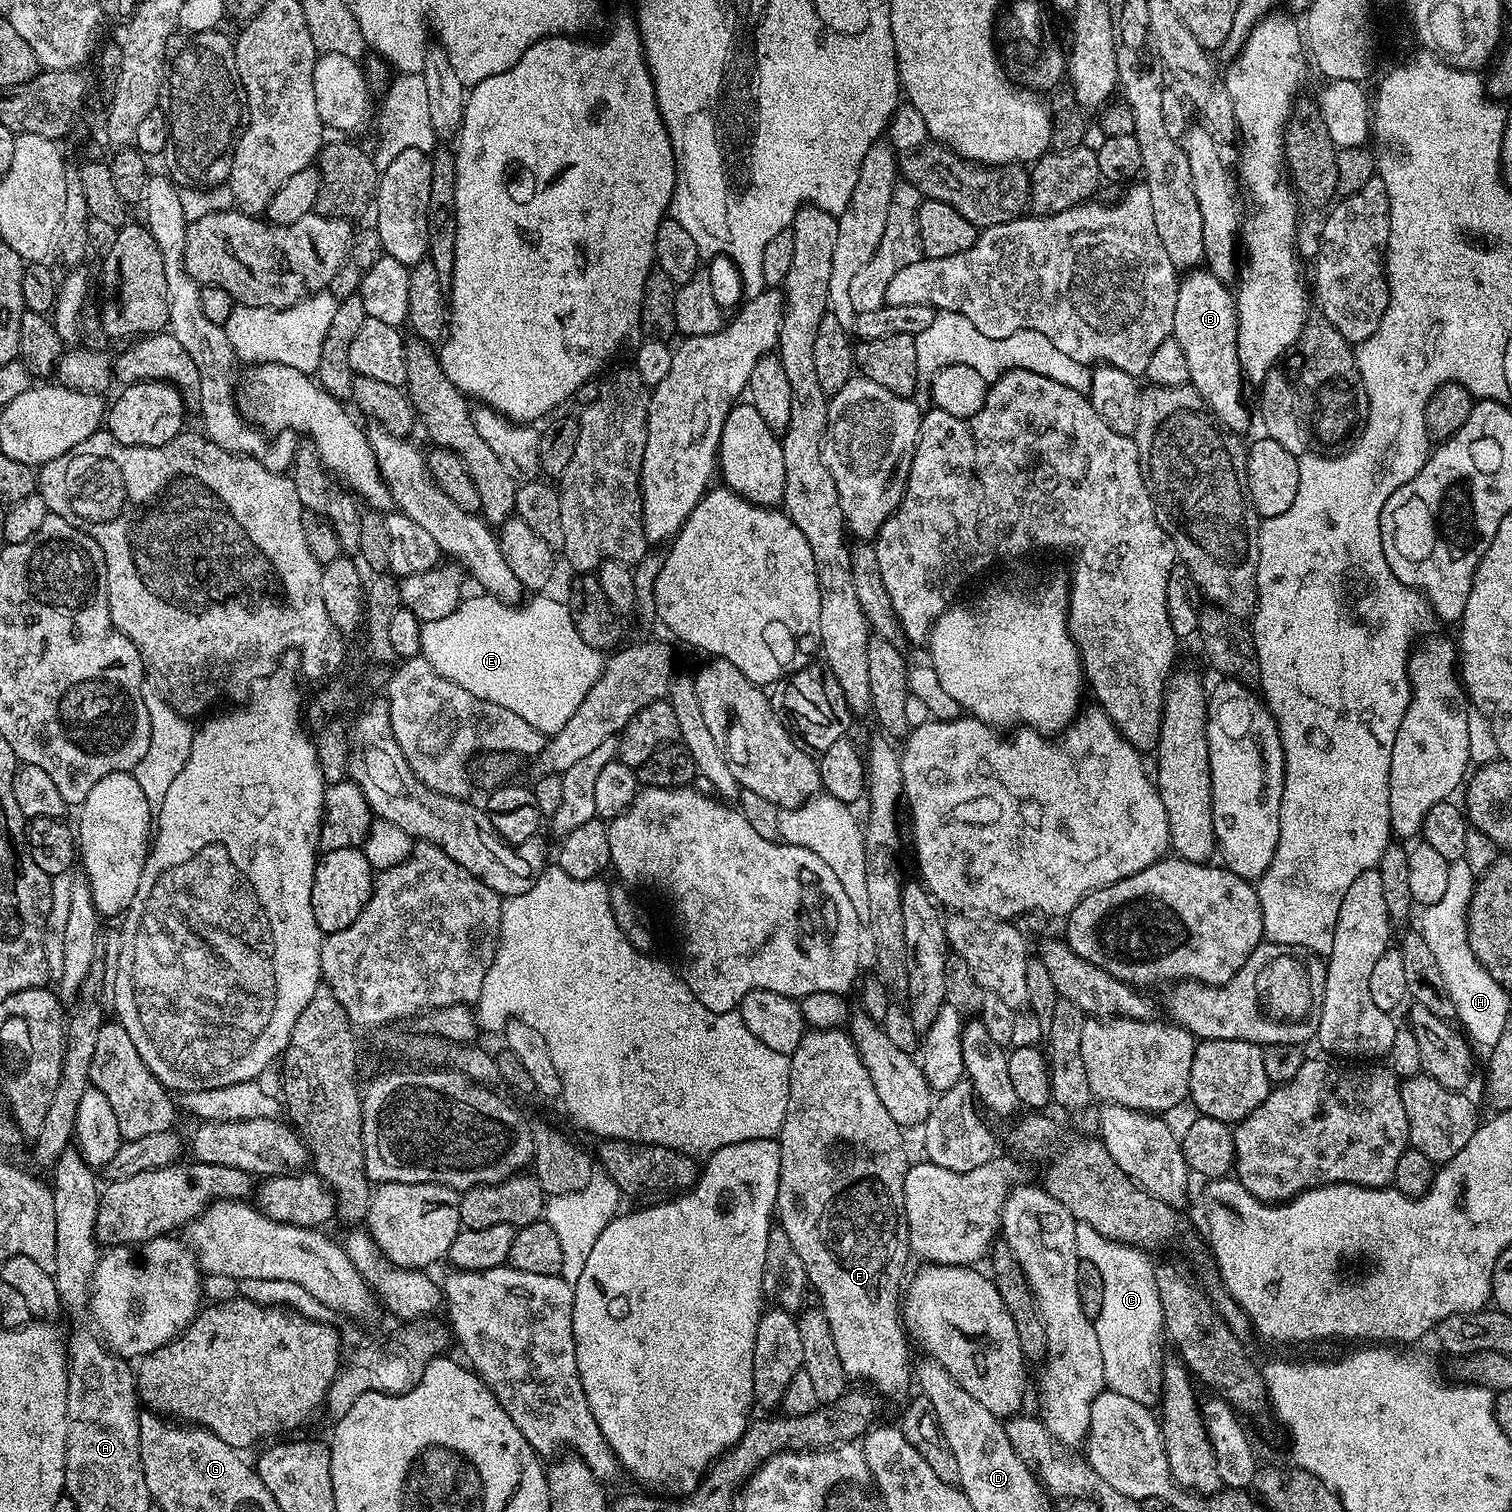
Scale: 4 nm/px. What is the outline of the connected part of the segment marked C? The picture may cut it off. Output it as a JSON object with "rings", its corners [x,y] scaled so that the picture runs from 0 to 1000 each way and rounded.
{"rings":[[[716,809],[711,812],[711,827],[712,833],[722,835],[729,844],[729,866],[723,876],[728,891],[731,917],[753,929],[764,931],[769,919],[766,889],[770,876],[764,835],[756,826],[733,819]]]}

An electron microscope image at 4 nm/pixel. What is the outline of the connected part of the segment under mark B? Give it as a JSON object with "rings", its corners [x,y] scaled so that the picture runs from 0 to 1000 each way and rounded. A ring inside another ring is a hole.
{"rings":[[[788,179],[780,185],[779,200],[776,202],[775,222],[784,231],[787,241],[786,252],[798,266],[805,278],[813,286],[823,287],[825,283],[825,270],[823,268],[824,249],[820,245],[817,199],[816,193],[810,186],[798,179]]]}

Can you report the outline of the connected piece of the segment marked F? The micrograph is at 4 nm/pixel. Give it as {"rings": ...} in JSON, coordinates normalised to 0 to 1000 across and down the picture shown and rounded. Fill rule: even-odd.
{"rings":[[[538,680],[532,682],[528,694],[525,694],[522,699],[522,729],[520,729],[520,739],[517,742],[517,747],[515,752],[516,758],[516,781],[513,790],[515,810],[522,819],[525,824],[525,829],[530,832],[530,837],[534,843],[535,850],[542,856],[541,862],[549,876],[552,892],[554,893],[560,912],[576,917],[583,924],[593,923],[595,921],[599,920],[601,917],[603,918],[604,915],[604,903],[602,901],[601,902],[601,886],[597,876],[596,868],[598,838],[600,837],[601,833],[602,834],[601,809],[598,802],[598,778],[601,776],[602,767],[601,767],[601,762],[598,760],[597,751],[599,751],[599,749],[595,744],[591,742],[591,739],[589,739],[586,731],[583,731],[581,726],[581,721],[578,721],[578,716],[575,716],[575,710],[571,703],[569,702],[569,698],[563,685],[558,680]]]}

